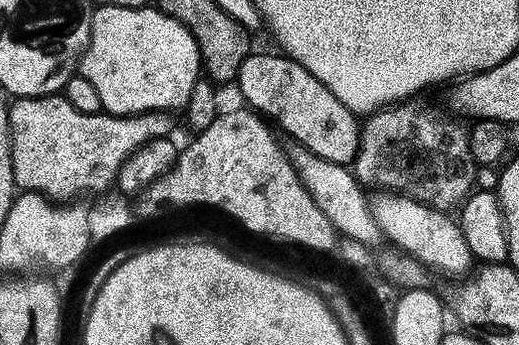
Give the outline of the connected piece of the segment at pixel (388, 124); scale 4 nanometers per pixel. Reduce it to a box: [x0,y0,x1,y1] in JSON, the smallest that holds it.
[353,102,477,210]

